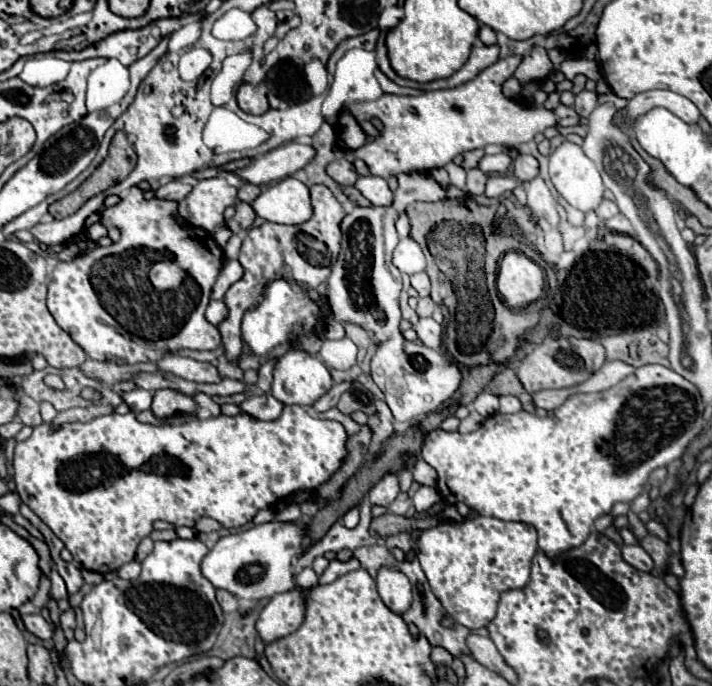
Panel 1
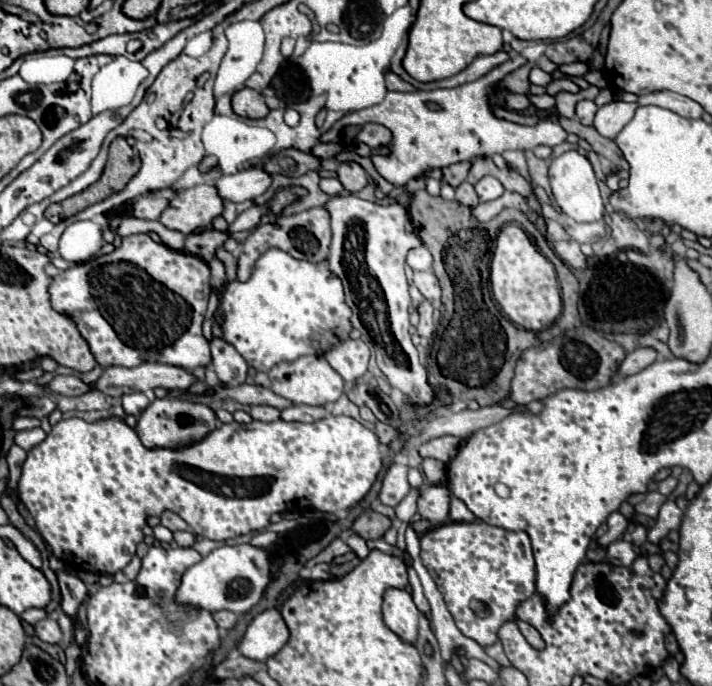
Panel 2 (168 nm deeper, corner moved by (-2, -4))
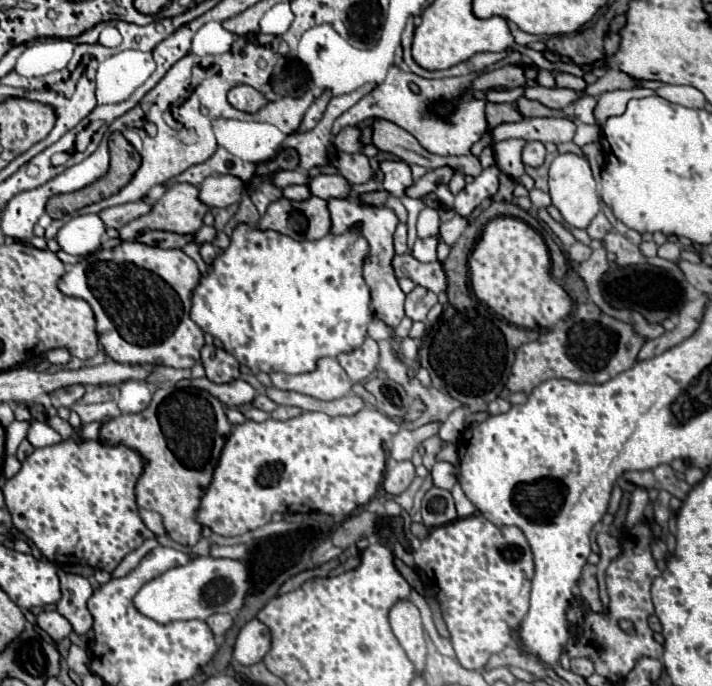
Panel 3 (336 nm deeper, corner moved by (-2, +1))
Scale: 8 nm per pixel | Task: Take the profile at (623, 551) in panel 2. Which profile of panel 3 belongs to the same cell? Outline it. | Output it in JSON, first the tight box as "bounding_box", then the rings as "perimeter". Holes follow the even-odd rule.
{"bounding_box":[597,532,621,613],"perimeter":[[[607,532],[597,534],[597,544],[599,544],[599,550],[601,550],[601,562],[597,564],[599,595],[603,604],[603,612],[607,613],[609,596],[605,584],[605,568],[609,566],[609,562],[611,562],[613,558],[617,558],[617,556],[619,556],[621,548],[619,548],[617,538],[613,538],[613,536],[611,536],[611,534],[607,534]]]}

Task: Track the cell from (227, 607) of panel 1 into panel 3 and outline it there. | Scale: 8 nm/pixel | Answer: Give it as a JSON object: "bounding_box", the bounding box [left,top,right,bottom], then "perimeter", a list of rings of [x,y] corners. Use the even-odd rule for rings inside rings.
{"bounding_box":[207,614,233,638],"perimeter":[[[213,614],[211,618],[207,618],[207,626],[211,628],[215,638],[221,638],[233,624],[233,618],[229,614]]]}

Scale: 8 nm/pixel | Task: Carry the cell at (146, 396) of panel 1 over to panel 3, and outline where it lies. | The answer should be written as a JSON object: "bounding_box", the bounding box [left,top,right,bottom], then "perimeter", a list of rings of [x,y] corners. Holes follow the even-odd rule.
{"bounding_box":[119,382,151,414],"perimeter":[[[123,382],[119,388],[119,410],[123,414],[135,414],[135,412],[143,412],[151,402],[151,392],[147,390],[145,382]]]}

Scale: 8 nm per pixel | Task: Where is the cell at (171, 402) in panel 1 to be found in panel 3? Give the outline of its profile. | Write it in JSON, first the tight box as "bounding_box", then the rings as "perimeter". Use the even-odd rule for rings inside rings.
{"bounding_box":[99,386,231,546],"perimeter":[[[165,386],[153,394],[151,404],[137,414],[109,418],[99,430],[99,442],[133,448],[143,458],[143,472],[135,484],[139,508],[161,514],[167,536],[183,546],[193,546],[201,538],[203,526],[197,522],[201,496],[207,492],[217,468],[231,424],[223,404],[207,390]]]}

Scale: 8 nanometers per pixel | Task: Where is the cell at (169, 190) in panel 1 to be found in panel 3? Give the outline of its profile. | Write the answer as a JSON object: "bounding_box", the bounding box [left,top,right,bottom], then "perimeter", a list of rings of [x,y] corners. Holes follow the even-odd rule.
{"bounding_box":[99,200,151,230],"perimeter":[[[139,200],[139,202],[129,202],[129,204],[107,208],[107,210],[99,212],[99,218],[103,220],[105,228],[117,228],[119,230],[127,222],[131,222],[131,220],[147,214],[147,210],[151,210],[151,206],[145,204],[143,200]]]}

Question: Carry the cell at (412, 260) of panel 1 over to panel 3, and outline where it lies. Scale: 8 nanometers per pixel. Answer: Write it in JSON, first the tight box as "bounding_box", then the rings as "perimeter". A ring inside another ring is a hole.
{"bounding_box":[413,236,439,262],"perimeter":[[[429,236],[429,238],[417,238],[413,246],[413,256],[419,262],[433,262],[437,260],[437,246],[439,246],[439,236]]]}

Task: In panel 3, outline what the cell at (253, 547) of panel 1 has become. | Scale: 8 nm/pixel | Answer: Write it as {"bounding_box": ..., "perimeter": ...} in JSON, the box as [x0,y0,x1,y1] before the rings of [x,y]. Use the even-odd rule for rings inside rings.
{"bounding_box":[133,558,249,624],"perimeter":[[[195,558],[187,566],[171,568],[161,576],[147,582],[133,598],[135,608],[159,622],[167,624],[173,620],[207,620],[217,612],[237,612],[243,606],[245,594],[249,590],[249,572],[247,566],[239,560],[229,558]]]}

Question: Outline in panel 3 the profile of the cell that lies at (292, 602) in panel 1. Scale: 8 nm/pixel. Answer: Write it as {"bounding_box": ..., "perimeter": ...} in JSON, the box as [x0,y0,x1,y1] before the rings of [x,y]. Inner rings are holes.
{"bounding_box":[233,618,271,666],"perimeter":[[[255,618],[241,628],[241,632],[237,636],[237,642],[235,642],[233,658],[241,666],[253,666],[253,664],[263,660],[269,646],[271,646],[271,632],[267,630],[267,626],[263,626]]]}

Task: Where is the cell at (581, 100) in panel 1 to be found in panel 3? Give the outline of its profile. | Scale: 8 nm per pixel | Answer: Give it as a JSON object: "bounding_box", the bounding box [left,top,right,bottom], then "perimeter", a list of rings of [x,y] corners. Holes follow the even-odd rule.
{"bounding_box":[573,96,597,124],"perimeter":[[[583,96],[577,102],[573,102],[573,106],[575,106],[575,118],[581,120],[581,122],[585,122],[585,124],[597,124],[597,120],[593,116],[595,104],[597,104],[597,98],[593,98],[593,96]]]}

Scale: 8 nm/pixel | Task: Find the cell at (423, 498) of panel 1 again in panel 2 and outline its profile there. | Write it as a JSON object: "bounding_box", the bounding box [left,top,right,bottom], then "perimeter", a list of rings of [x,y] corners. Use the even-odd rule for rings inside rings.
{"bounding_box":[417,485,449,523],"perimeter":[[[427,485],[417,499],[417,511],[431,523],[445,523],[449,519],[449,489],[445,485]]]}

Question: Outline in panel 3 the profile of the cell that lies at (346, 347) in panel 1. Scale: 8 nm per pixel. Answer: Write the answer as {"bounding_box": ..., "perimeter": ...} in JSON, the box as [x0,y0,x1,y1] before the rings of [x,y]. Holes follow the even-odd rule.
{"bounding_box":[337,338,379,382],"perimeter":[[[367,338],[359,350],[351,354],[341,354],[337,360],[353,382],[363,382],[375,372],[375,366],[379,362],[377,342],[373,338]]]}

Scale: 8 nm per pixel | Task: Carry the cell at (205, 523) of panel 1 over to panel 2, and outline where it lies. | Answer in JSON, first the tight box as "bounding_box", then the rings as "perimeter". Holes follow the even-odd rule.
{"bounding_box":[161,511,191,531],"perimeter":[[[165,511],[165,513],[161,515],[161,525],[165,525],[165,527],[171,529],[171,531],[191,531],[191,527],[189,527],[179,515],[175,515],[175,513],[171,513],[171,511]]]}

